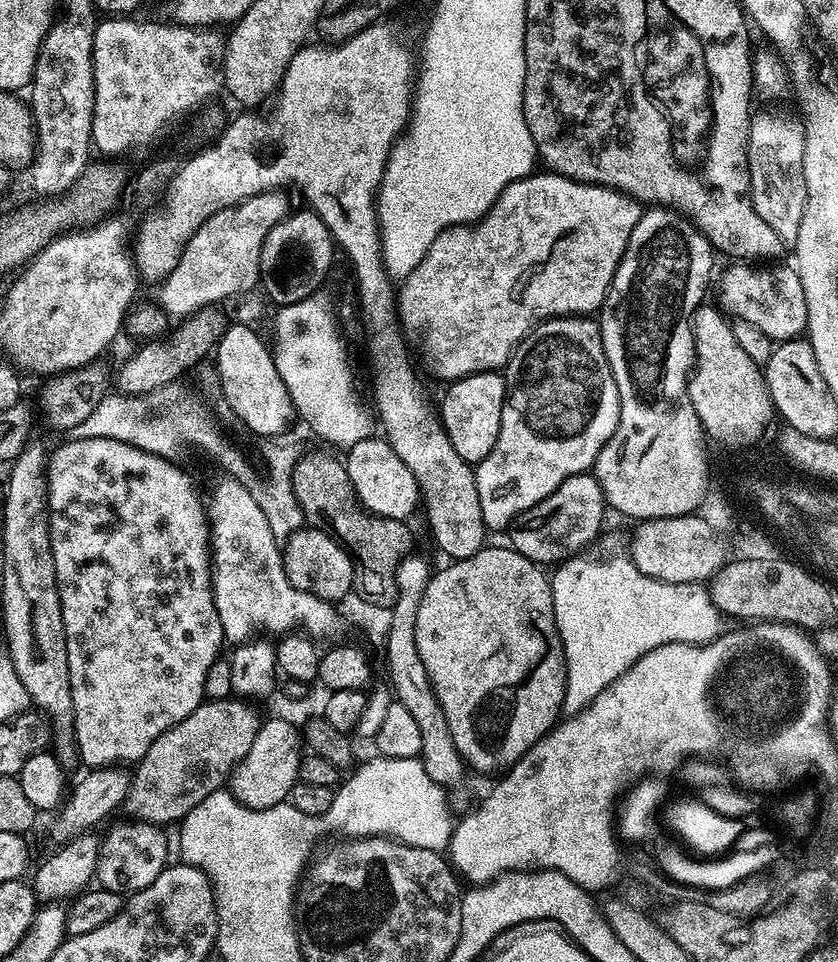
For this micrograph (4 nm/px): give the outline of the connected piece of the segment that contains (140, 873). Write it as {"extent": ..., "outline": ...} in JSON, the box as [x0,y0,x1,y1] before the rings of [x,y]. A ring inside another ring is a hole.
{"extent":[95,823,169,894],"outline":[[[126,823],[128,824],[112,829],[108,837],[105,835],[101,839],[95,875],[99,887],[121,894],[131,894],[150,886],[150,882],[154,882],[154,878],[158,878],[158,874],[162,874],[169,863],[166,838],[157,825]]]}

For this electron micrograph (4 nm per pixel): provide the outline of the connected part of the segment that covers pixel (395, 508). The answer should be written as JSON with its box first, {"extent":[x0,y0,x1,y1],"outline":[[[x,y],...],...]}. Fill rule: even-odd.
{"extent":[346,438,421,521],"outline":[[[369,438],[347,449],[346,467],[357,501],[372,515],[407,521],[408,515],[416,508],[416,502],[418,506],[421,491],[415,476],[384,438]]]}

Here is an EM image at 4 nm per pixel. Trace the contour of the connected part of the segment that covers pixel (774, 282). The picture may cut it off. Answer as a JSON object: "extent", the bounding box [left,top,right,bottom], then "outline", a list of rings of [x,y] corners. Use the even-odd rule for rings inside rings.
{"extent":[720,262,807,342],"outline":[[[740,262],[732,267],[736,268],[730,269],[720,280],[720,296],[724,299],[723,307],[729,313],[736,312],[732,314],[750,322],[750,326],[758,326],[758,330],[762,330],[762,334],[769,336],[773,342],[799,337],[807,329],[806,298],[795,267],[780,268],[776,276],[768,266]]]}

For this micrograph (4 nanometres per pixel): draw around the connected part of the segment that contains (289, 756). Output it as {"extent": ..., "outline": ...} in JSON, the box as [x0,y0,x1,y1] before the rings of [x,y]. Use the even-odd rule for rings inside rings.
{"extent":[228,718,302,809],"outline":[[[284,718],[265,719],[258,734],[254,738],[254,746],[250,748],[246,758],[235,768],[229,776],[228,788],[236,800],[250,809],[270,809],[274,805],[285,803],[290,794],[290,790],[299,779],[300,762],[302,759],[302,738],[299,727],[297,728]]]}

